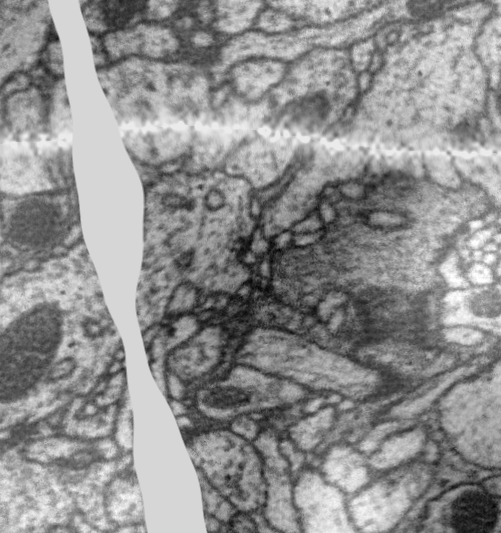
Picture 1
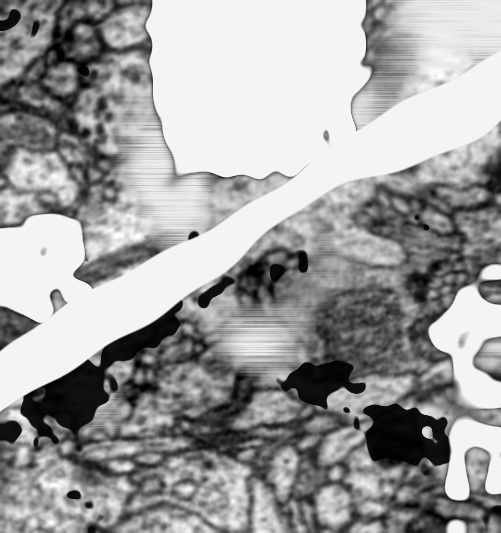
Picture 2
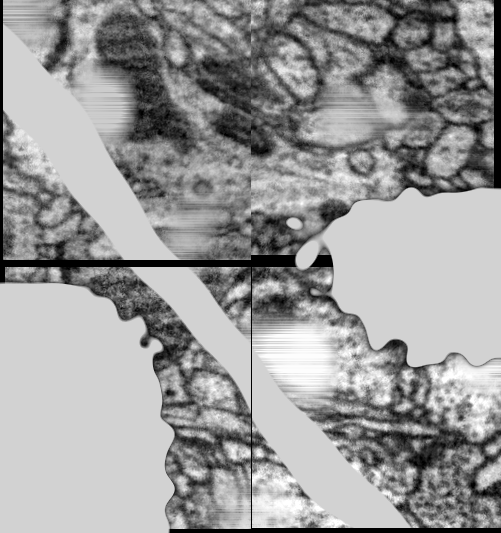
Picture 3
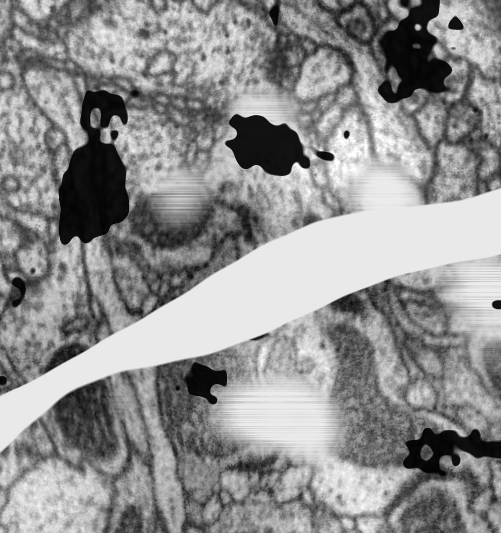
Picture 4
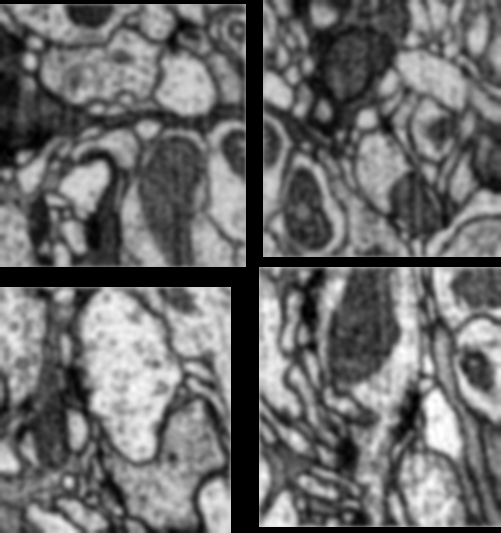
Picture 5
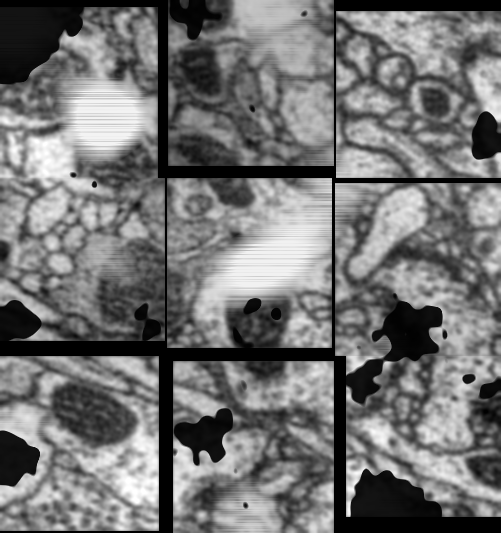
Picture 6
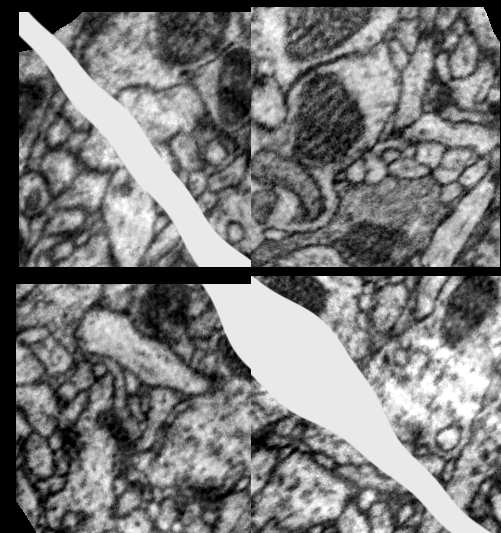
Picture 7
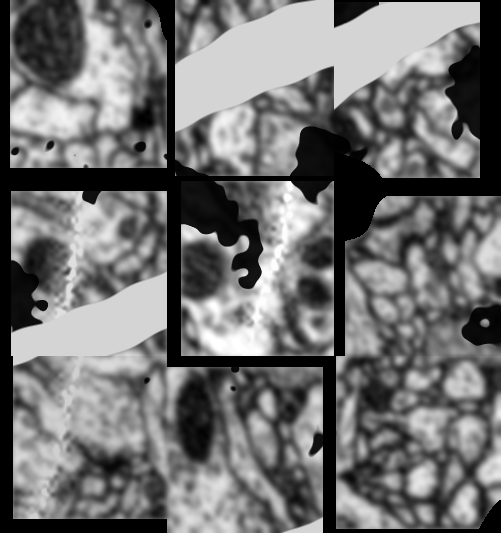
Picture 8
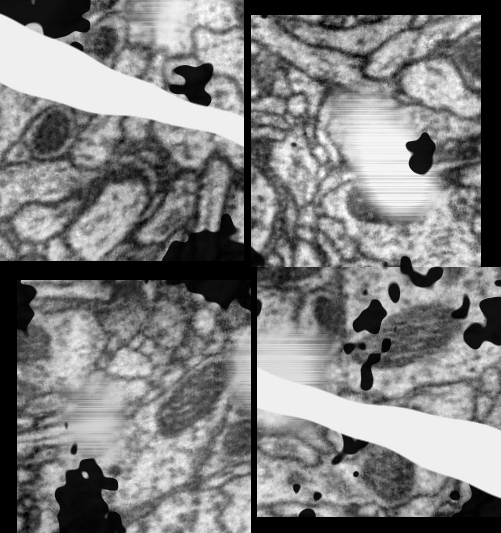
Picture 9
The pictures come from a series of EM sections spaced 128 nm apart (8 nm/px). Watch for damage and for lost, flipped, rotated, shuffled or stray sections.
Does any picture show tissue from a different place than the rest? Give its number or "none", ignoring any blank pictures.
5

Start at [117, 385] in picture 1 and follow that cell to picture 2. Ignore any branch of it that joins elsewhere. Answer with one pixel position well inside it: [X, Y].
[122, 413]

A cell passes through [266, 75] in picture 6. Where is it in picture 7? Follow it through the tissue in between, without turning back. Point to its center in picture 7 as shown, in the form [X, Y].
[185, 149]

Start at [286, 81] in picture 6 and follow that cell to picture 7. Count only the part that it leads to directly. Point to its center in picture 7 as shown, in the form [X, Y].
[129, 213]

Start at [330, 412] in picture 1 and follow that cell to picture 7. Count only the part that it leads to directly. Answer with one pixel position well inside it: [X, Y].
[382, 517]

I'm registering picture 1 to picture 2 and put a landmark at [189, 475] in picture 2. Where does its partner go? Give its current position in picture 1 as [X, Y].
[214, 459]

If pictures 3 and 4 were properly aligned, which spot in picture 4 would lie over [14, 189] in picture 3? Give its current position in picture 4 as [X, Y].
[321, 512]

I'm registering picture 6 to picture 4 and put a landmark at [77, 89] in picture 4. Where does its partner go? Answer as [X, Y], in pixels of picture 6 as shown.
[398, 432]

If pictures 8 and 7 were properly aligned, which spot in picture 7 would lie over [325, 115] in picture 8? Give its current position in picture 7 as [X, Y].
[31, 251]

